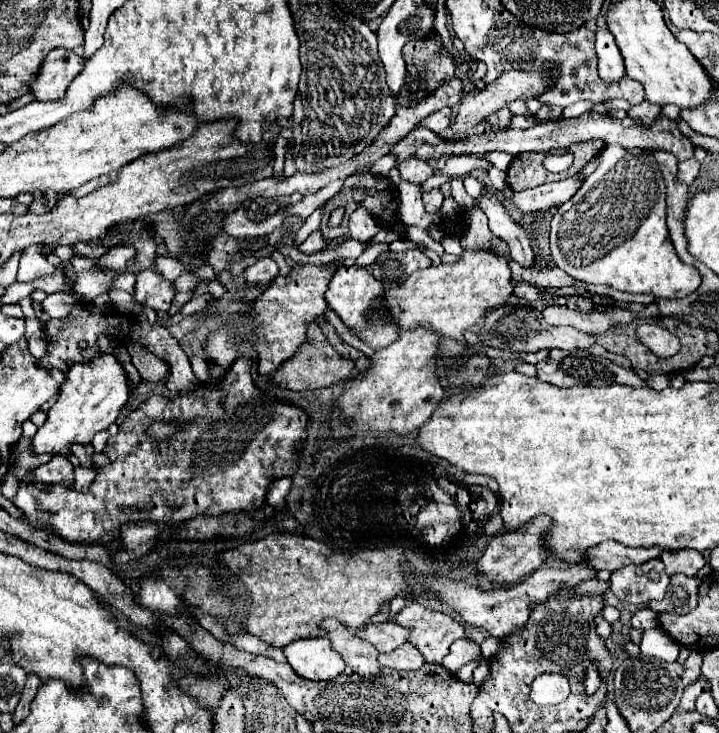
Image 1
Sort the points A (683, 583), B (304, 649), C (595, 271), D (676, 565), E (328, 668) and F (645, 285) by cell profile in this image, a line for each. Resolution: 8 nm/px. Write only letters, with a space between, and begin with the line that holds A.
A
B E
C F
D

